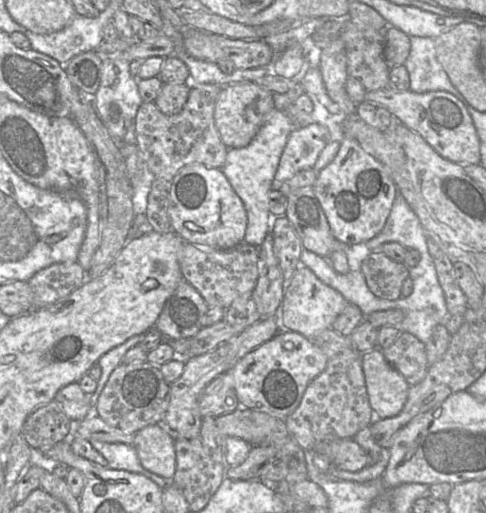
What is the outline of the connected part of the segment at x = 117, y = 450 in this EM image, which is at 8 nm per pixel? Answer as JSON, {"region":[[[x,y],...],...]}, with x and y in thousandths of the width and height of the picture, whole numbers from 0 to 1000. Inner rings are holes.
{"region":[[[198,858],[183,860],[187,867],[218,893],[222,901],[220,910],[294,924],[317,938],[333,953],[348,945],[350,936],[337,934],[292,908],[282,875],[276,867],[257,864],[220,864]]]}

